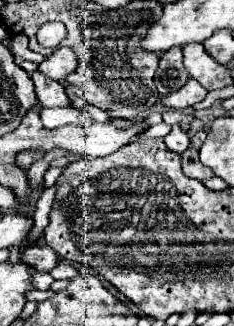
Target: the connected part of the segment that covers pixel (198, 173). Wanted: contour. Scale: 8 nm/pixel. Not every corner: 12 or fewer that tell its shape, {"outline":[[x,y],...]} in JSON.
{"outline":[[206,131],[192,135],[190,147],[182,153],[184,175],[206,181],[212,169],[202,165],[198,149]]}

